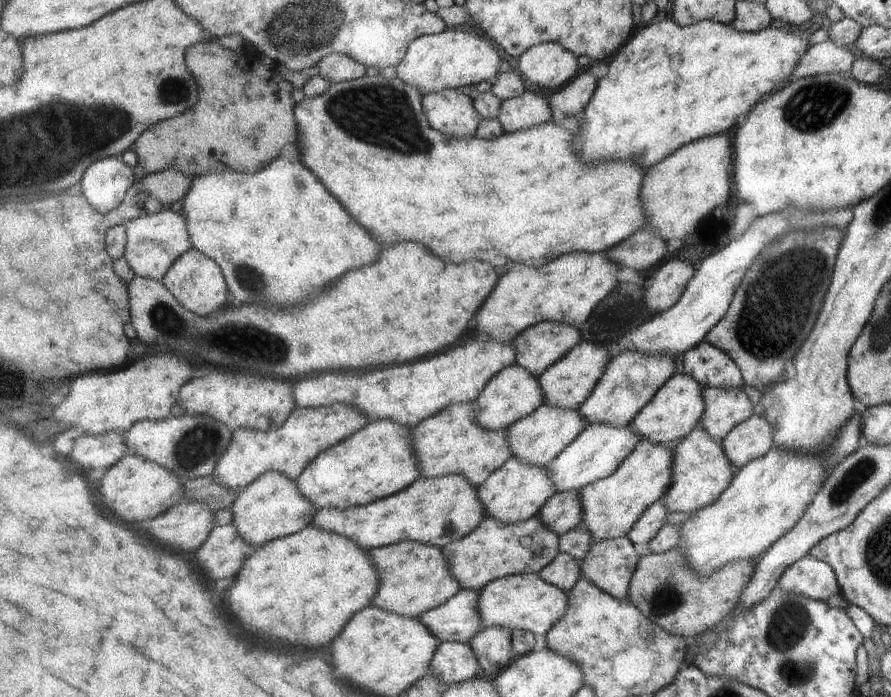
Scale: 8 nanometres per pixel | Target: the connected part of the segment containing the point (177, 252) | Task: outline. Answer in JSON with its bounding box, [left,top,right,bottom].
[123,208,195,282]

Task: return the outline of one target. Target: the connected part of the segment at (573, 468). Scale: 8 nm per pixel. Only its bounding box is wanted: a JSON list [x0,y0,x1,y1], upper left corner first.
[550,423,641,491]

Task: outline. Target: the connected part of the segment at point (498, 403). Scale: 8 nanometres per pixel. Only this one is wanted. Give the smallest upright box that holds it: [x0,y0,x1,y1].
[478,365,544,429]

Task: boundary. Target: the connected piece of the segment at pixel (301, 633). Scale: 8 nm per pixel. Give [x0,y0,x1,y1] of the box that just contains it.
[229,525,381,648]

